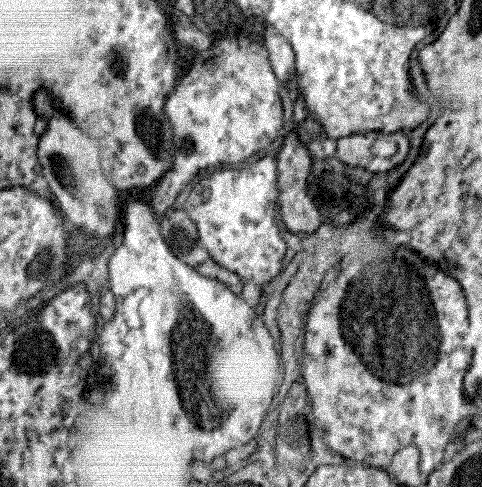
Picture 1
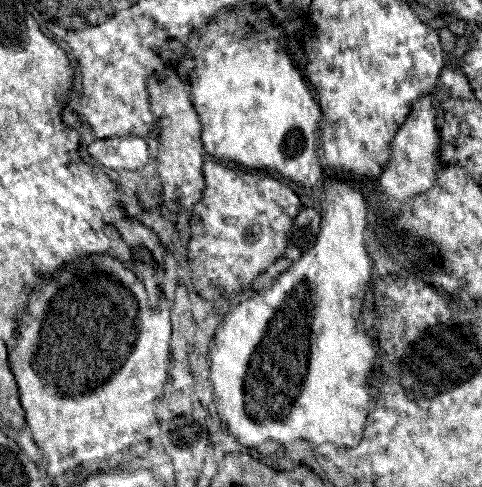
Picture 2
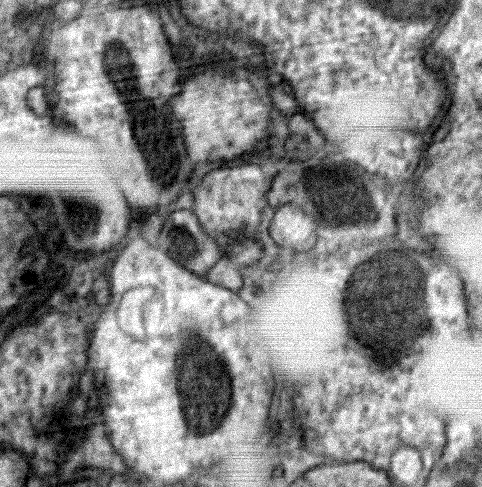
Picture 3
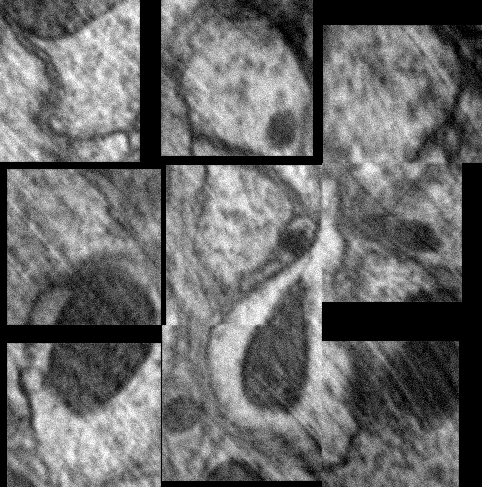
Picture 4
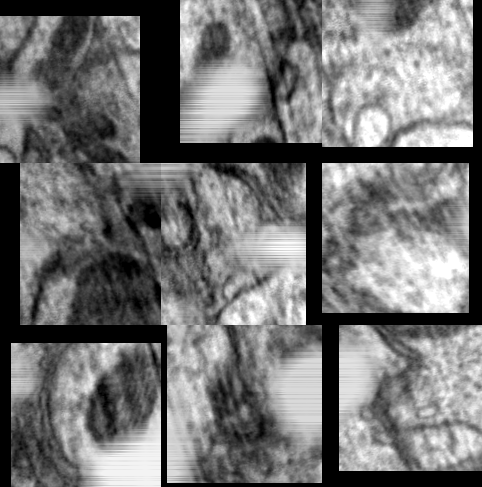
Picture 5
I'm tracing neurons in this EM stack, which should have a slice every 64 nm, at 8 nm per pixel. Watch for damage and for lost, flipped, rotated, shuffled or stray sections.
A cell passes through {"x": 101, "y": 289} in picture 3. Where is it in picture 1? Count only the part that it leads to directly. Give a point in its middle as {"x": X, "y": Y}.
{"x": 106, "y": 302}

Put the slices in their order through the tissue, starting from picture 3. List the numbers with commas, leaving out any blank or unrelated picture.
3, 5, 1, 4, 2

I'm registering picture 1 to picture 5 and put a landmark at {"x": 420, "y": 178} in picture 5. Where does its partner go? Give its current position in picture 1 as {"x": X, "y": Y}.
{"x": 204, "y": 23}

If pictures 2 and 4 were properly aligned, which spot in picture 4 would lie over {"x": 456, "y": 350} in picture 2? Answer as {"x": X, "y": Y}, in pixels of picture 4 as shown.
{"x": 438, "y": 371}

